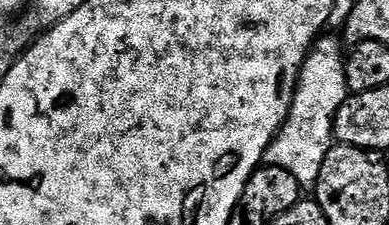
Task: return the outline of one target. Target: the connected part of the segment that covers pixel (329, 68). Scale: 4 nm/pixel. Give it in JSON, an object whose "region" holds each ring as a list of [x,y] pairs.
{"region":[[[335,35],[320,36],[303,61],[303,66],[299,72],[299,82],[295,85],[295,94],[289,115],[280,127],[279,134],[271,141],[270,147],[265,150],[266,164],[289,171],[298,179],[304,190],[314,190],[317,179],[321,175],[321,163],[325,163],[325,155],[329,155],[335,141],[335,116],[339,108],[347,102],[348,96],[344,42]]]}

